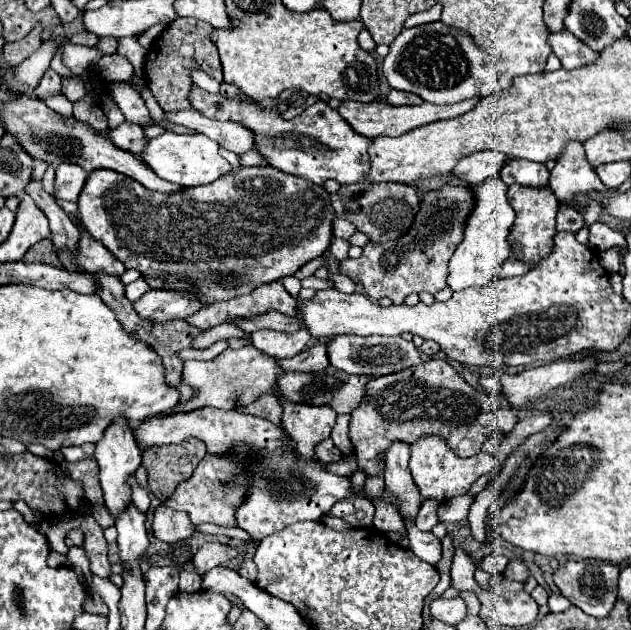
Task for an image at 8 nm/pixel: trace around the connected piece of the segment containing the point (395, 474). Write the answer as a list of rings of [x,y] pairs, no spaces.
[[[400,440],[392,442],[384,458],[384,478],[386,488],[400,500],[400,512],[404,512],[404,516],[410,516],[414,520],[420,508],[420,494],[416,492],[418,488],[412,482],[408,470],[408,456],[410,456],[408,444]]]

